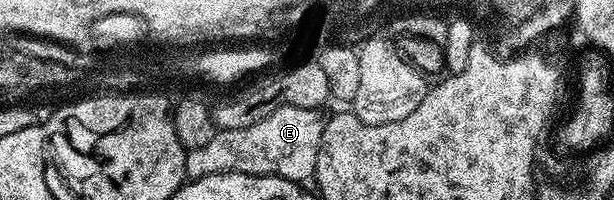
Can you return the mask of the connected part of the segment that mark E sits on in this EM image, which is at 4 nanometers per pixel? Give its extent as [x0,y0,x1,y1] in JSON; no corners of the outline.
[185,107,325,184]

